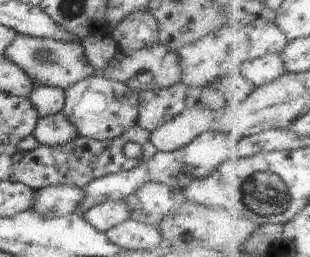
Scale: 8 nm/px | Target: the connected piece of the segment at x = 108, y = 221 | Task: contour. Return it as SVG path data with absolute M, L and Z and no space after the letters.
M121 199L105 201L82 214L82 217L87 220L87 224L91 224L97 232L102 233L129 219L129 216L131 216L129 207Z

